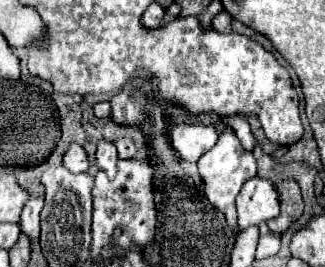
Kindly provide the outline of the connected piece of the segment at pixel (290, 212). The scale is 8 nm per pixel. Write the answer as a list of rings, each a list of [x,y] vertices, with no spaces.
[[[282,182],[282,184],[276,184],[276,190],[280,194],[280,216],[272,218],[268,222],[268,228],[276,234],[282,234],[296,218],[302,216],[302,210],[304,210],[304,202],[302,202],[302,196],[300,196],[300,188],[296,182]]]

